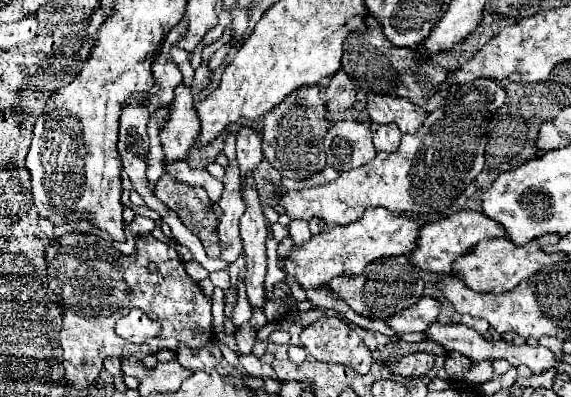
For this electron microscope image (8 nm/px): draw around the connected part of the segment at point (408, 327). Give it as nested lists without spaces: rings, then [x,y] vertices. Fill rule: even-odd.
[[[421,296],[419,304],[413,304],[411,308],[399,312],[399,316],[391,316],[391,320],[387,320],[387,324],[397,334],[423,332],[431,322],[435,322],[435,318],[439,314],[439,306],[441,306],[439,300],[435,300],[431,296]]]

